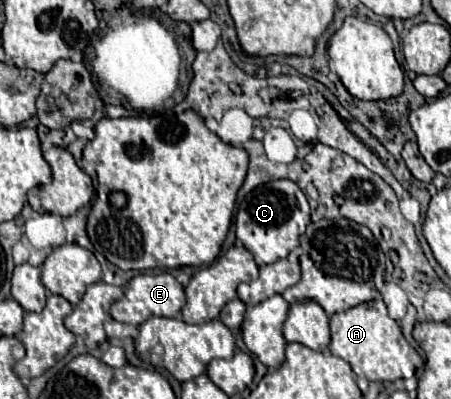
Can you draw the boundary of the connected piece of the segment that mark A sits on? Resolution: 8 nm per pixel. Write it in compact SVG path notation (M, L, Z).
M373 299L343 313L335 313L331 317L329 349L335 357L345 359L359 377L365 377L369 381L409 379L415 375L415 369L423 366L421 355L405 341L397 321L389 317L383 299Z

